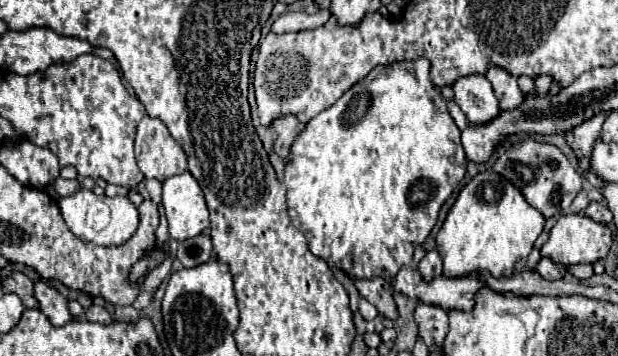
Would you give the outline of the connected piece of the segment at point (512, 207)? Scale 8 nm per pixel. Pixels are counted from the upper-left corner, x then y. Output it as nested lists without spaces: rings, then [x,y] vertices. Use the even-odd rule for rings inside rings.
[[[479,172],[463,186],[437,232],[437,252],[443,260],[443,274],[461,278],[487,270],[495,278],[511,278],[525,270],[525,258],[543,232],[543,224],[543,214],[529,206],[511,182],[505,182],[505,178],[493,172]]]

